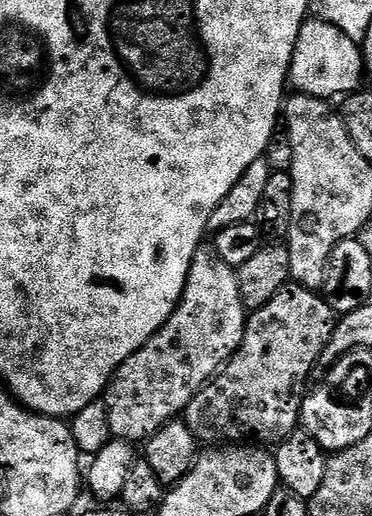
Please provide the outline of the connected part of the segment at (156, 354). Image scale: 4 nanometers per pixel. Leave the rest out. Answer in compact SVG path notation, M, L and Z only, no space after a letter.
M201 243L192 259L184 297L172 317L138 351L130 354L130 358L122 362L120 369L108 381L106 403L113 437L129 442L146 442L162 425L177 419L187 409L188 403L207 386L208 381L238 350L244 337L244 329L248 326L248 317L249 313L240 293L237 269L231 268L211 243Z

